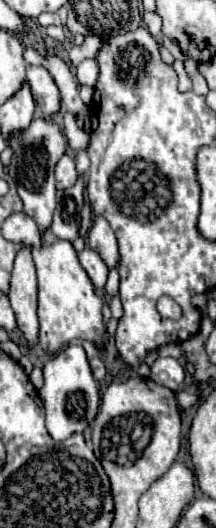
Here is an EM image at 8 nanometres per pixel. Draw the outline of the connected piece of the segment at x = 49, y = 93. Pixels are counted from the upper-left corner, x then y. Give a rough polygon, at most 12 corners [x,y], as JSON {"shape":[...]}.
{"shape":[[27,66],[27,82],[45,116],[61,110],[61,96],[51,74]]}

